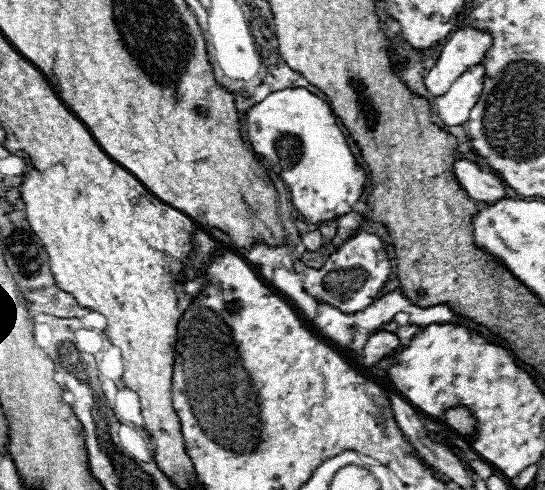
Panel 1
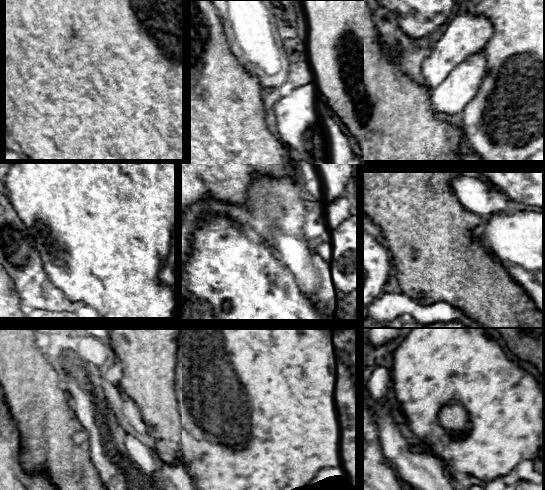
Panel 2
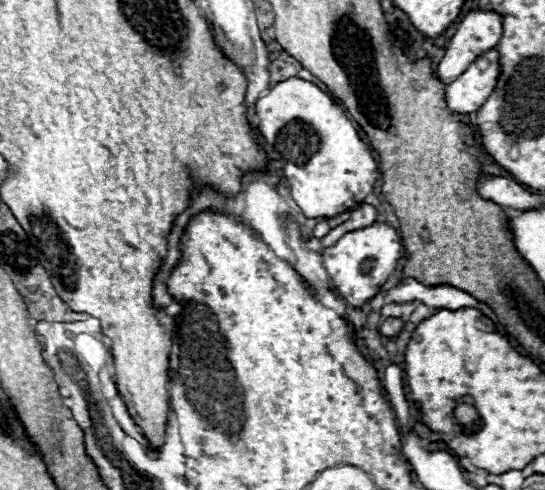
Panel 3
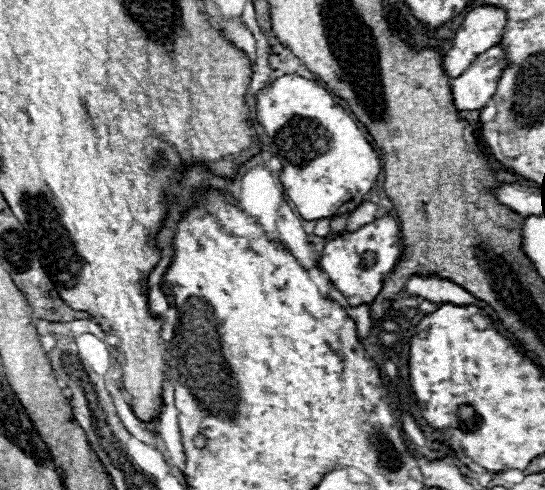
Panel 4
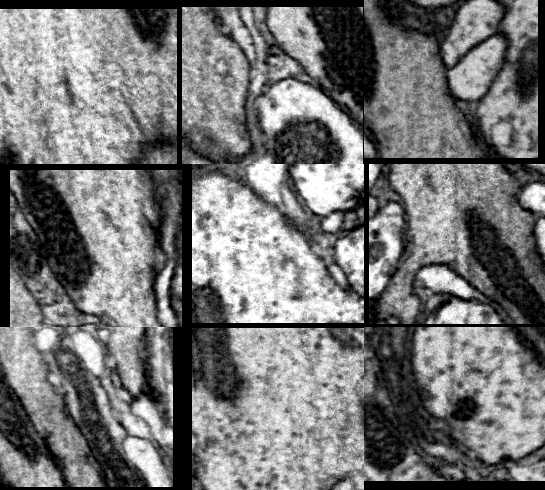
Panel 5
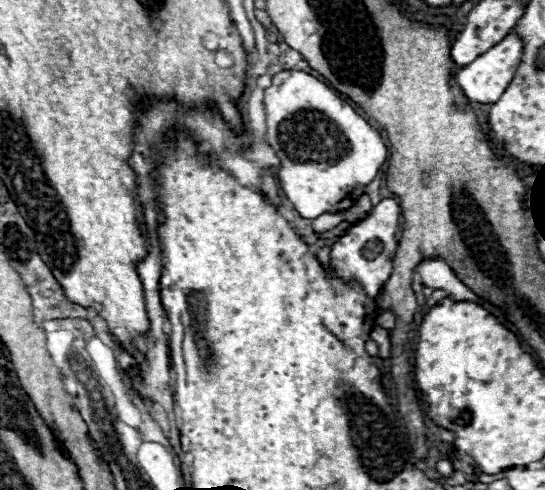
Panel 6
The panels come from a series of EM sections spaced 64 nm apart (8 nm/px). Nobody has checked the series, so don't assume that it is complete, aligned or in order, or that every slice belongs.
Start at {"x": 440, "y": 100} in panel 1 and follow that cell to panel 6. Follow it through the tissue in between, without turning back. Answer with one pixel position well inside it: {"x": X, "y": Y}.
{"x": 483, "y": 82}

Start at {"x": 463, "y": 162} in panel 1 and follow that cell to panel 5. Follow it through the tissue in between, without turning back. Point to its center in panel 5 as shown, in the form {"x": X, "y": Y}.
{"x": 544, "y": 199}

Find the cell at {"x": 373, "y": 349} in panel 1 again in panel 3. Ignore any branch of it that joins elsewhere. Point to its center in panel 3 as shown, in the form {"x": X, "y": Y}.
{"x": 393, "y": 326}

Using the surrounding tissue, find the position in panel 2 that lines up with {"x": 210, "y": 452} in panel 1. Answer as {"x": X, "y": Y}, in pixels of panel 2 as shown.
{"x": 207, "y": 456}

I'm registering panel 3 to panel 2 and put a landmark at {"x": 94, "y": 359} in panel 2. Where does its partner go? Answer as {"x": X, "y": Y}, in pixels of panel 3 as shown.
{"x": 88, "y": 357}

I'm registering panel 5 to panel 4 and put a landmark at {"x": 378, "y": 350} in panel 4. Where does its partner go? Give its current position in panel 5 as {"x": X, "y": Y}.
{"x": 377, "y": 341}

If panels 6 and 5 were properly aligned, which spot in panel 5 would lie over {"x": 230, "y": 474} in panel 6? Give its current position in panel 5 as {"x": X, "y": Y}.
{"x": 240, "y": 475}

